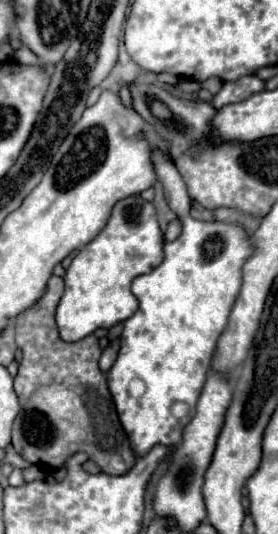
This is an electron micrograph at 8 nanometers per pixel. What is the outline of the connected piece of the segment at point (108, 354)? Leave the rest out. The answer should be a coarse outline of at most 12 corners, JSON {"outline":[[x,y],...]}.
{"outline":[[112,340],[102,352],[100,370],[108,372],[118,356],[120,342]]}

